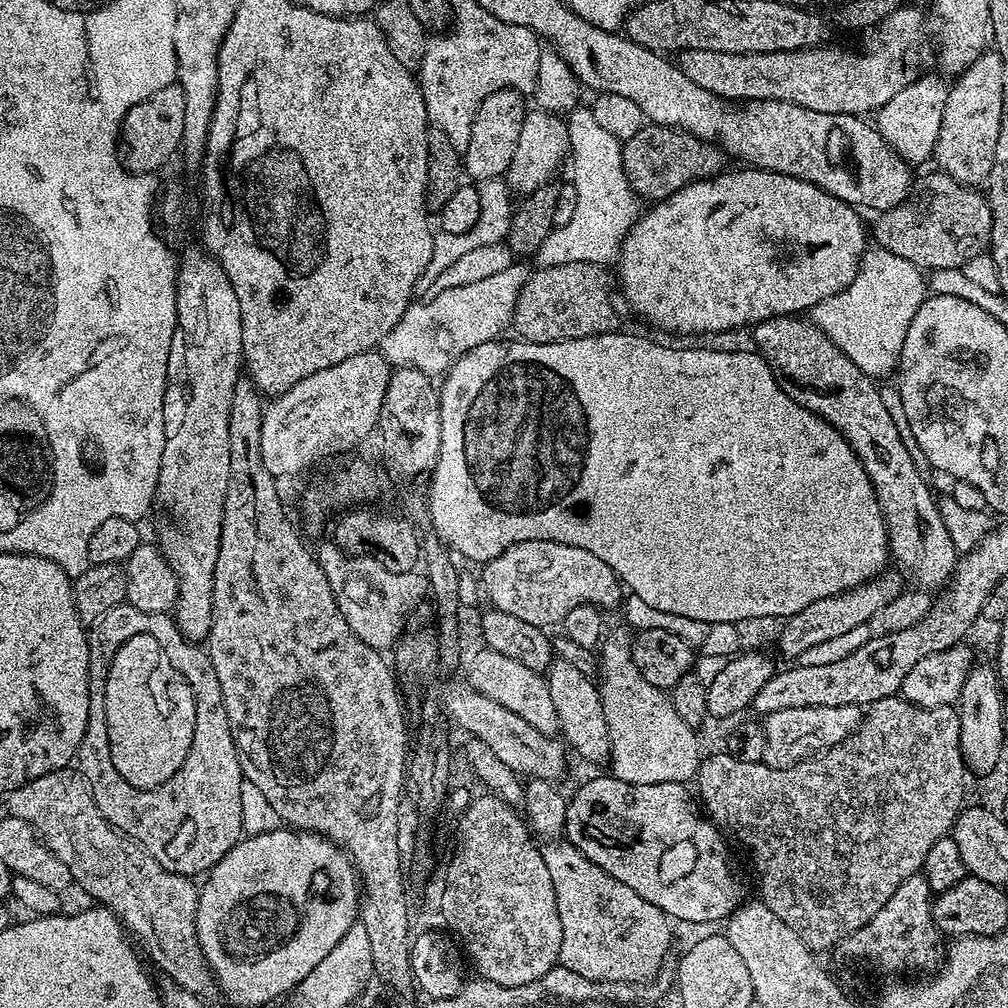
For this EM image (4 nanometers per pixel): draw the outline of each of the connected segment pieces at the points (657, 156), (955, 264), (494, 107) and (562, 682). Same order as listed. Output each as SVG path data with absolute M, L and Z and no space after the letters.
M651 122L645 123L633 138L627 140L621 152L624 176L632 191L637 197L646 196L652 202L676 193L682 186L692 184L695 180L711 179L719 175L726 161L724 153L715 144L678 128Z
M931 170L925 176L917 175L912 182L912 190L908 199L898 206L879 213L876 221L870 224L870 236L875 247L890 250L890 254L898 254L898 258L906 258L906 262L914 262L921 270L938 268L963 268L970 258L981 255L992 243L992 211L988 205L987 195L975 187L960 184L944 172Z
M512 88L494 90L478 106L470 126L470 142L462 149L462 168L465 173L473 176L473 181L495 180L503 177L510 166L510 158L514 158L514 150L518 150L518 134L522 134L522 122L526 105L525 97Z
M553 659L546 673L550 699L554 702L554 710L558 712L559 735L569 749L573 748L578 755L590 763L609 759L612 743L608 737L608 727L604 717L604 707L600 702L600 692L593 677L582 674L570 662Z

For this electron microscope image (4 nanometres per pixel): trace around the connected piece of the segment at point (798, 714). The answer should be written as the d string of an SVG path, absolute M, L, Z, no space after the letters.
M857 705L806 706L798 710L778 710L763 717L762 727L766 736L762 763L771 768L789 768L801 764L835 744L841 744L860 725L862 712Z

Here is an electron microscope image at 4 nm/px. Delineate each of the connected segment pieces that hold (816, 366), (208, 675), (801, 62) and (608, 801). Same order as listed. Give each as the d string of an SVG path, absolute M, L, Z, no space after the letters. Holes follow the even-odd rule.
M803 315L775 316L755 325L751 332L752 340L756 343L753 344L755 351L759 352L761 358L770 366L780 389L790 394L790 398L794 398L798 406L806 406L806 410L818 414L826 422L830 422L830 426L837 428L842 438L846 438L846 442L854 450L858 462L862 462L878 498L878 506L888 535L888 551L891 559L894 562L896 560L899 571L917 589L943 589L951 581L958 559L958 553L951 541L954 532L953 529L948 529L947 522L936 506L936 500L924 481L927 480L925 473L914 466L909 452L906 451L902 437L882 402L881 389L876 386L877 381L858 370L858 366L854 366L854 362L850 362L850 358L846 358L846 354L842 354L842 350L838 350L830 342L828 335Z
M125 602L114 606L114 610L106 610L102 618L91 625L88 632L88 721L86 734L82 734L82 742L76 751L75 763L78 765L80 775L88 781L88 789L92 792L100 813L135 844L142 845L166 870L177 872L179 876L196 878L196 875L199 877L201 874L211 872L212 867L231 848L239 844L244 836L240 790L240 783L245 780L244 771L240 769L238 762L230 718L226 718L226 706L222 702L222 686L218 686L218 674L214 674L214 666L208 657L207 647L184 637L178 630L175 619L168 612L143 612L133 604ZM136 634L150 634L158 640L167 665L185 681L190 682L196 699L197 718L194 722L194 736L189 753L181 768L168 781L162 782L154 789L136 789L128 785L125 778L122 778L114 768L110 758L110 746L107 744L102 685L112 656L122 646L124 640Z
M901 6L864 36L868 37L860 53L852 48L829 46L746 54L686 50L679 53L678 63L694 86L702 86L702 90L710 90L710 94L724 100L785 100L822 114L864 118L879 112L898 90L910 86L925 71L924 60L933 59L934 52L929 37L924 37L924 28L926 32L926 16L919 7Z
M611 774L596 776L570 796L564 818L564 836L568 843L590 858L594 866L602 866L610 878L618 878L618 882L642 894L646 902L658 906L673 921L685 920L688 924L723 921L726 914L735 912L745 903L744 888L739 878L732 876L725 837L707 815L698 811L693 793L686 789L684 784L674 782L631 784Z

